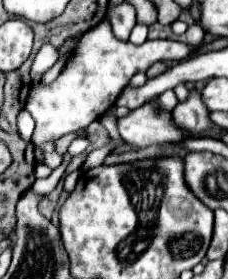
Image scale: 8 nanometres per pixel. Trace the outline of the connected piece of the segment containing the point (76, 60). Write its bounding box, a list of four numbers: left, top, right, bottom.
[25,19,191,145]

